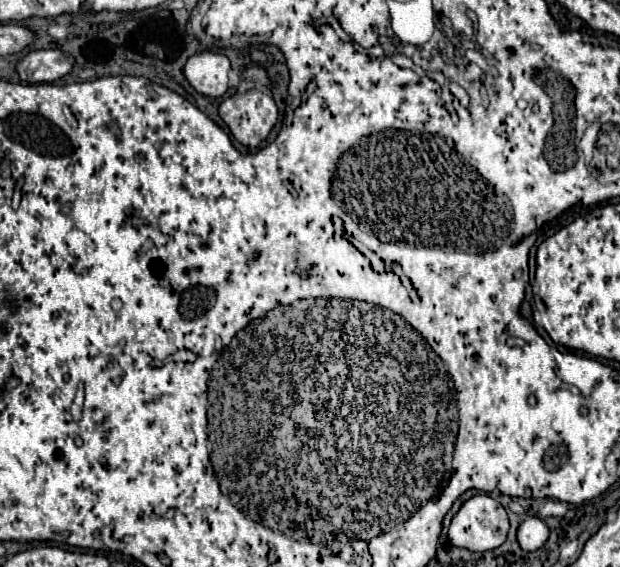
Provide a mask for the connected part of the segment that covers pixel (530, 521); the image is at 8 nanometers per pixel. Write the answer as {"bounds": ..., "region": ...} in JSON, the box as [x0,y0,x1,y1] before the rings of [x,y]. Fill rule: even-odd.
{"bounds":[516,515,548,549],"region":[[[528,515],[520,523],[516,537],[522,549],[540,549],[548,539],[548,525],[544,523],[544,519],[536,515]]]}

